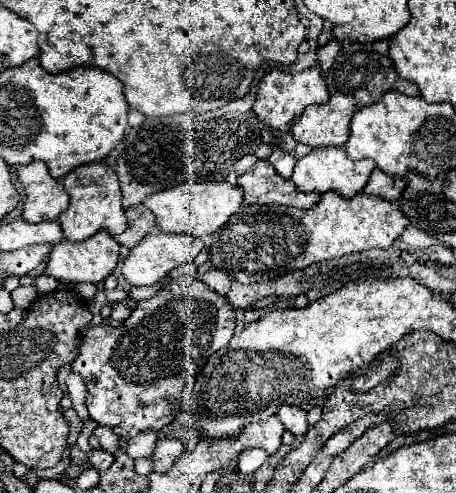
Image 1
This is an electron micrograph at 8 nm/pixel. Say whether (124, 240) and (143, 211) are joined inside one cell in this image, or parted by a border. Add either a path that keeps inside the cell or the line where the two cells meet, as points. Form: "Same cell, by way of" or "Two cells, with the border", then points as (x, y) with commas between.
Same cell, by way of (137, 227)

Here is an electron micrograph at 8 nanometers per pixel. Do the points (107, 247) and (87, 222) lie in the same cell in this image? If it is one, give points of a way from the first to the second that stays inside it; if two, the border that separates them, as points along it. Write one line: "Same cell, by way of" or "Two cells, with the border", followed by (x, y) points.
Two cells, with the border (64, 239), (69, 240), (69, 242), (82, 242), (87, 240), (87, 238), (91, 238), (93, 234), (100, 232), (102, 229), (107, 230), (114, 237)

